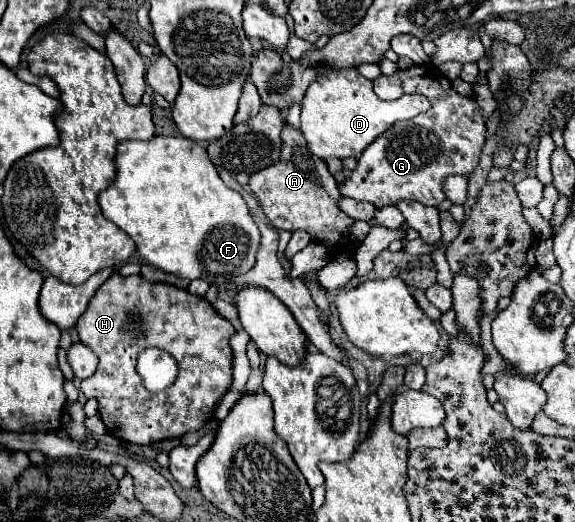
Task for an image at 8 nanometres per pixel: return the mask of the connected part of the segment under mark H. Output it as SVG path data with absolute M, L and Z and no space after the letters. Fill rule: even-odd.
M113 273L91 297L87 311L77 321L77 331L81 343L89 345L99 357L97 371L89 379L81 381L81 393L99 401L99 415L105 419L109 435L117 439L135 445L149 445L199 431L213 419L217 403L233 383L233 351L229 347L229 339L235 335L235 327L223 319L205 297L191 295L189 291L177 289L169 283L149 283L141 275L121 277L119 273ZM147 347L165 349L179 365L175 385L161 393L149 393L141 385L141 379L135 379L135 359Z

